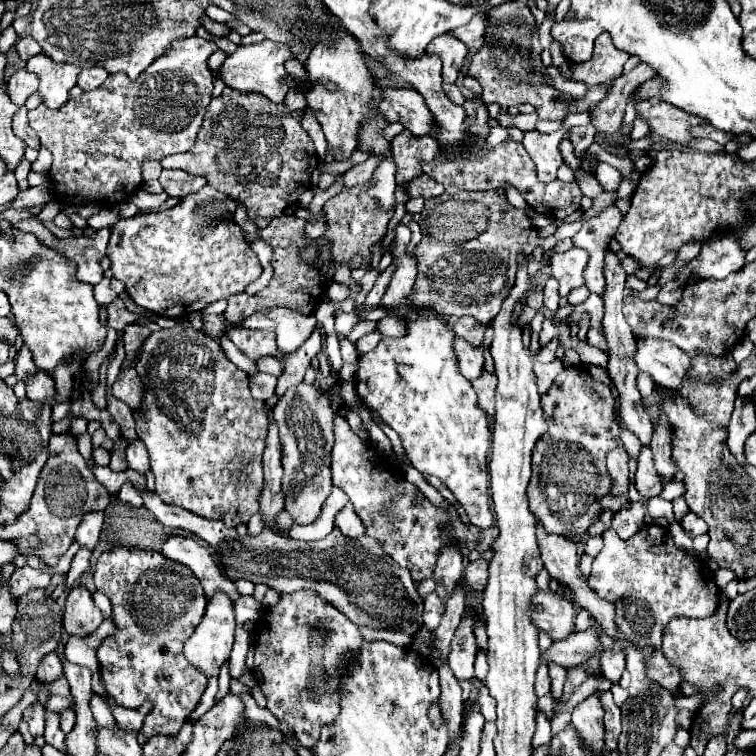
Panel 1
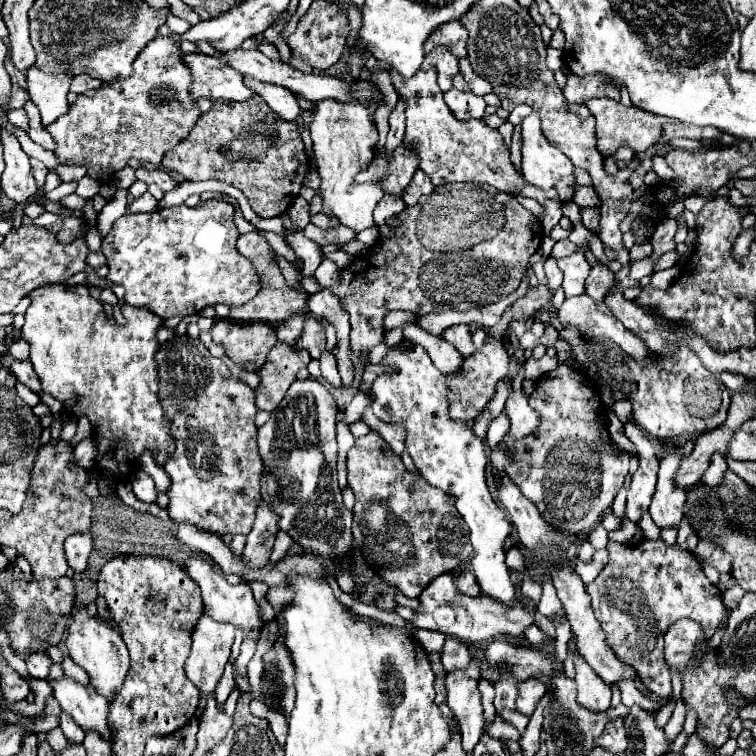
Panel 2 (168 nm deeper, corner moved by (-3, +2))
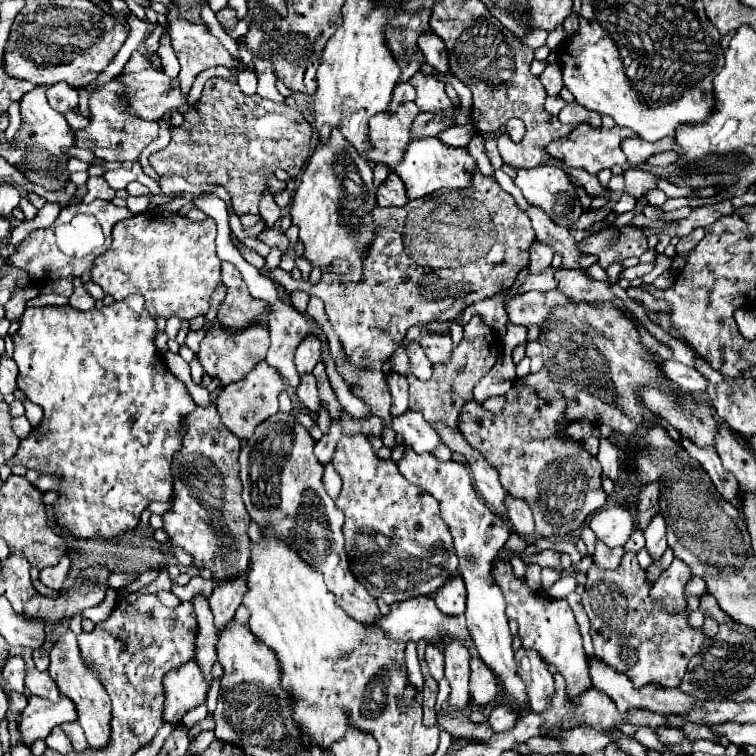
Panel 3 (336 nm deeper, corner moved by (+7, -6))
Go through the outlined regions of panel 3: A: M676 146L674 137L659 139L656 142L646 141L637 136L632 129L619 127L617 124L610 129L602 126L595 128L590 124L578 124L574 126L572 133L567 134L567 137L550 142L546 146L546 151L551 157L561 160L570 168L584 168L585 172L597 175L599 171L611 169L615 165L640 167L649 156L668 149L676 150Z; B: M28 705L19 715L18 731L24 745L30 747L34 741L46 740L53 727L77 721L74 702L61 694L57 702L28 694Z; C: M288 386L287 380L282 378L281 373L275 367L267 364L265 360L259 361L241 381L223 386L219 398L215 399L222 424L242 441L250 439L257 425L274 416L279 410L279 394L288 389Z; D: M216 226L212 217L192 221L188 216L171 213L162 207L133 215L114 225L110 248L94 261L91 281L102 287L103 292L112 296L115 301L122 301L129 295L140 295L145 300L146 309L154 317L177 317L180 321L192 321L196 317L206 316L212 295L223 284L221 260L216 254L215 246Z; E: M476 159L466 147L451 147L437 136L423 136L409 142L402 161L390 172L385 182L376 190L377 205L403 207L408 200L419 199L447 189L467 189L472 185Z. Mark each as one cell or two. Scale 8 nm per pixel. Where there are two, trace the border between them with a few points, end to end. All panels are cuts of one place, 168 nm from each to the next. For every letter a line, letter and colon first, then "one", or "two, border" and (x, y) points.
A: two, border (636, 136), (627, 137), (620, 144), (628, 164)
B: one
C: one
D: one
E: two, border (392, 172), (402, 181), (406, 196), (409, 199)

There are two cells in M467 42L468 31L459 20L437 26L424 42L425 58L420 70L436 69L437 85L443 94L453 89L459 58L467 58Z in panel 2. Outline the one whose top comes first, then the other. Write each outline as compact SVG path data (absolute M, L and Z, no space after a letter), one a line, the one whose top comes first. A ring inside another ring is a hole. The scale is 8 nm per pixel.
M459 20L447 21L432 30L424 42L424 53L429 55L434 48L447 48L458 58L467 58L468 31Z
M434 48L429 55L425 55L420 70L436 69L437 85L443 94L453 89L453 78L459 74L459 58L449 52L447 48Z

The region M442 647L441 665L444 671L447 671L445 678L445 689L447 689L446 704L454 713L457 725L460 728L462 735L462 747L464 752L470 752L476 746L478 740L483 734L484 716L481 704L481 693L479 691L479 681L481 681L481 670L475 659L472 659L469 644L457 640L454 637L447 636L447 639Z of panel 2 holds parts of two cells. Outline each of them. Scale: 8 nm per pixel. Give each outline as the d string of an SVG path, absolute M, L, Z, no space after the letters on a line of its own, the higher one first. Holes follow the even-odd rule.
M447 636L443 646L442 652L439 654L444 671L451 672L469 665L472 659L469 644L462 642L462 640L457 640L454 637Z
M471 659L468 666L447 672L445 678L445 702L457 720L464 752L472 751L483 734L484 716L478 687L482 679L480 671L478 663Z

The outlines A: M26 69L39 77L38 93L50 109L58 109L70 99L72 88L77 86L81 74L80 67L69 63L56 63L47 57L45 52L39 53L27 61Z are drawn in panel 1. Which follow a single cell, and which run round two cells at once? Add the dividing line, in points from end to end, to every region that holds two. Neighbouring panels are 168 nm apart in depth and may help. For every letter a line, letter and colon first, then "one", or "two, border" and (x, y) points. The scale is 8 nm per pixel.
A: one

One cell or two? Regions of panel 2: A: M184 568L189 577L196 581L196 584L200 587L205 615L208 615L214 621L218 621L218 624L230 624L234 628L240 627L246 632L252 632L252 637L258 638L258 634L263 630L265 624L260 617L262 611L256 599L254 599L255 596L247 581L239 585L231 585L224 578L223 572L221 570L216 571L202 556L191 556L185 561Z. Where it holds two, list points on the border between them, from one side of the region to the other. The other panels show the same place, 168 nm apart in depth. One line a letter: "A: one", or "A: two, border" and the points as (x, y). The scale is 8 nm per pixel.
A: one

